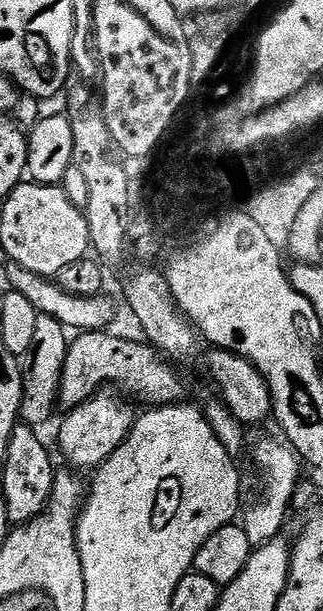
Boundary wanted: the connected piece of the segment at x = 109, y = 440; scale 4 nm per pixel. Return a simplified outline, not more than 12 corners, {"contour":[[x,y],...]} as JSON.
{"contour":[[124,396],[70,408],[61,453],[96,470],[133,429]]}

